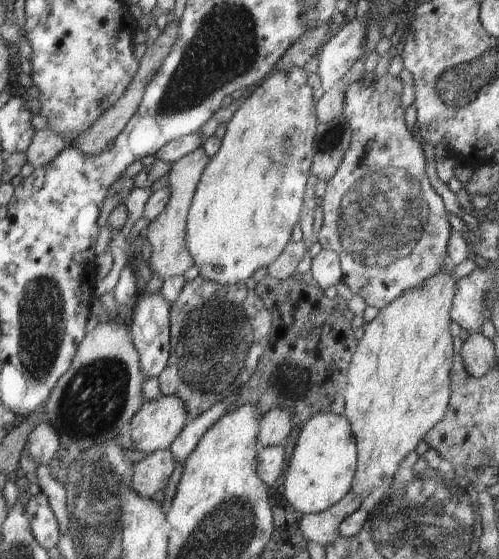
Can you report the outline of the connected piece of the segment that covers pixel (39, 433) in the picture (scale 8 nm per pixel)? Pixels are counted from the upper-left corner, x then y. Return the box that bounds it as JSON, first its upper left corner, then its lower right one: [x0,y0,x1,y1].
[25,419,60,464]

